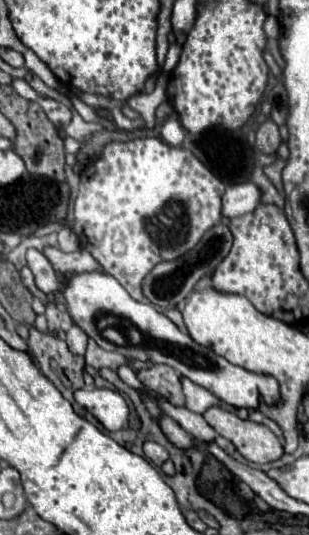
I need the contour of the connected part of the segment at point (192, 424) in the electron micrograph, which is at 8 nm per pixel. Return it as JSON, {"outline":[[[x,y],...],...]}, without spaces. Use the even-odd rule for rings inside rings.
{"outline":[[[161,400],[159,406],[165,414],[169,414],[173,420],[177,420],[181,424],[181,428],[185,428],[197,440],[201,440],[201,442],[215,440],[215,430],[205,422],[205,418],[201,414],[195,414],[189,408],[173,408],[173,404],[169,404],[167,400]]]}

